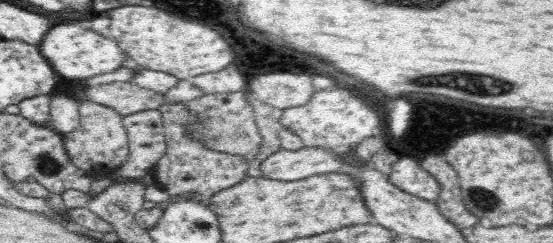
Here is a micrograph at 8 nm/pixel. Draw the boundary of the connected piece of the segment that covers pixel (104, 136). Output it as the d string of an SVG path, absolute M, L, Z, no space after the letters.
M81 99L79 113L79 128L73 134L64 136L66 152L72 163L87 174L93 174L94 170L101 168L116 170L122 166L129 156L129 138L123 124L124 116L108 106Z

